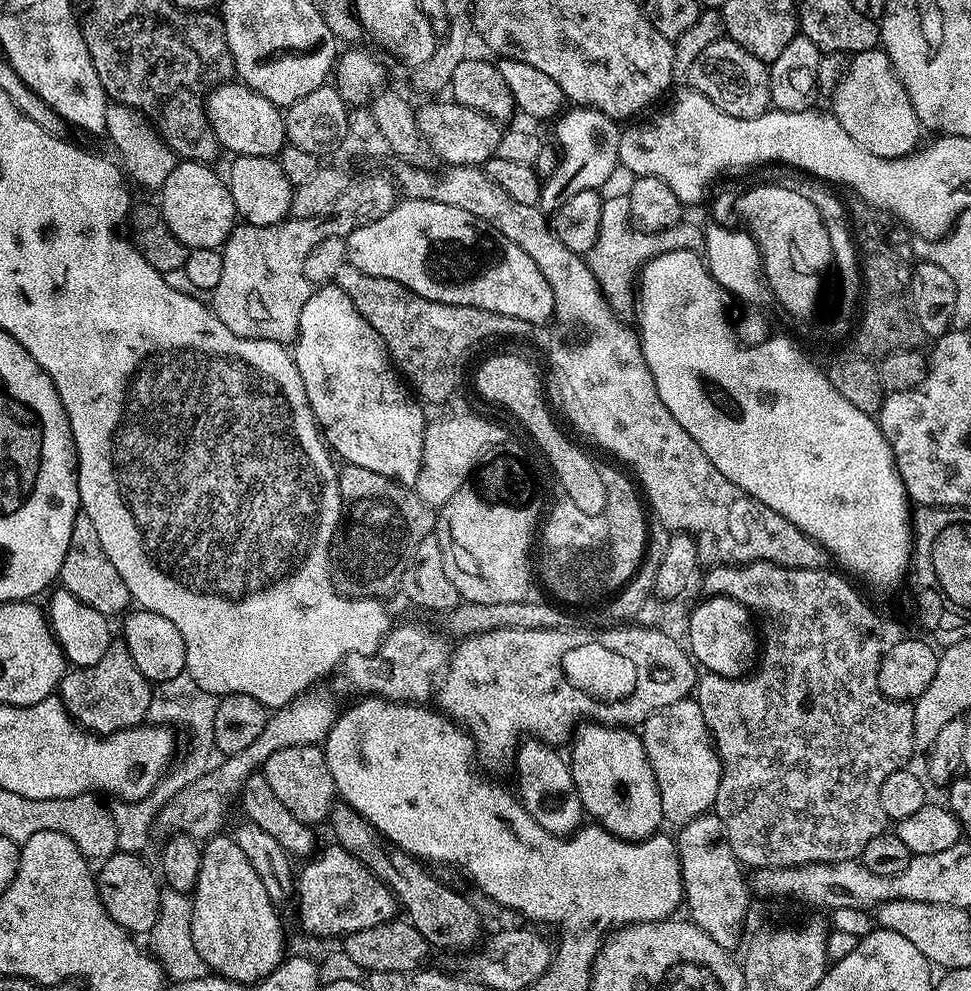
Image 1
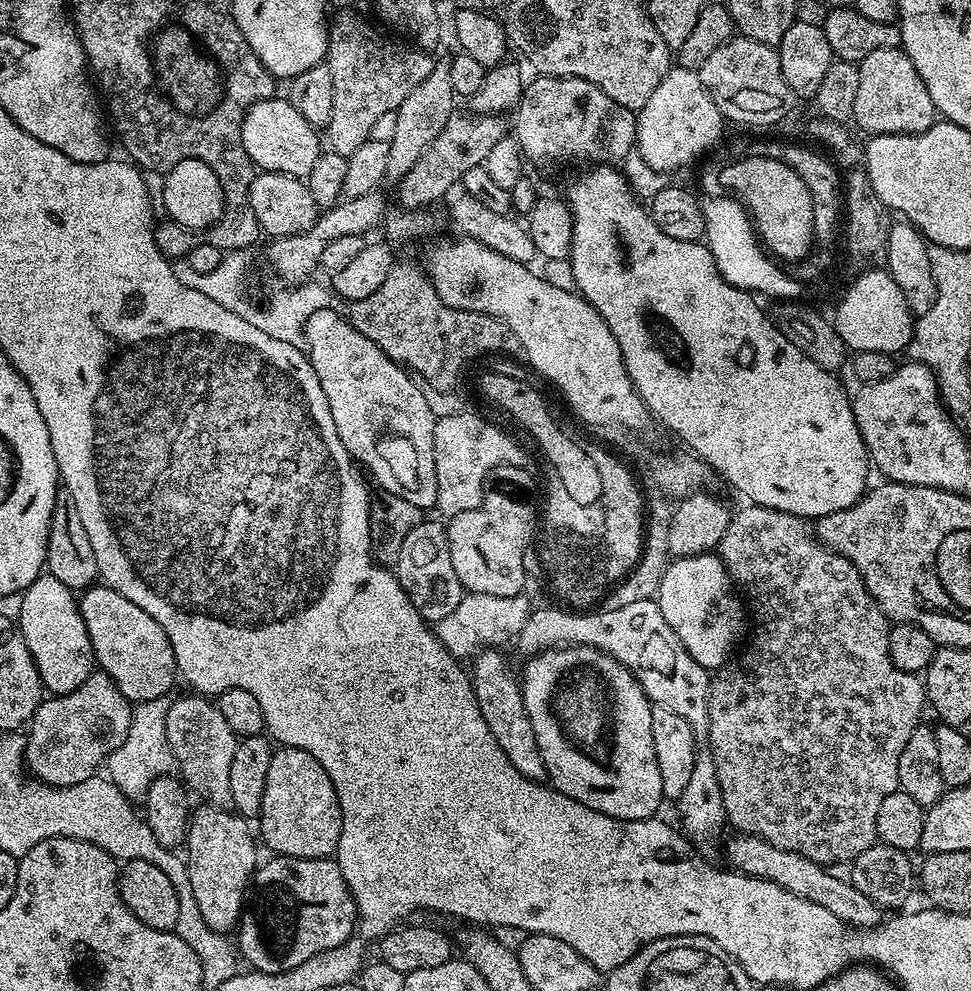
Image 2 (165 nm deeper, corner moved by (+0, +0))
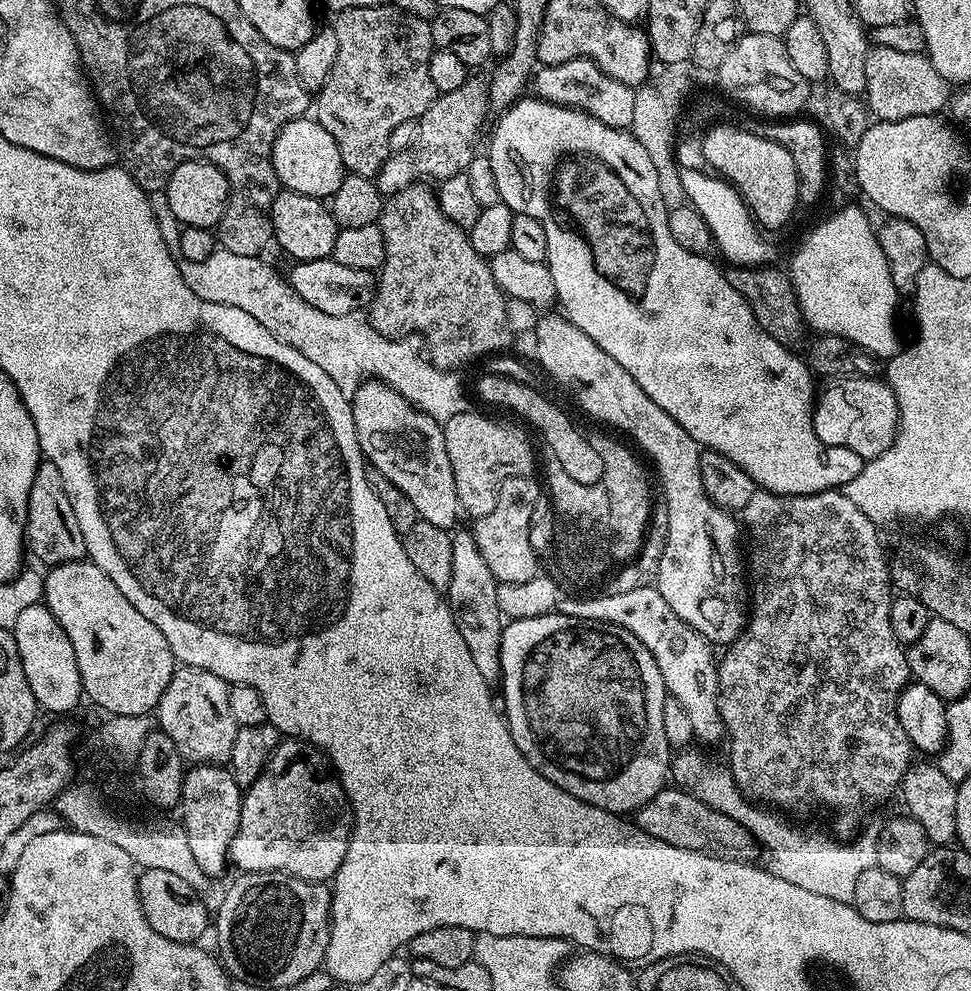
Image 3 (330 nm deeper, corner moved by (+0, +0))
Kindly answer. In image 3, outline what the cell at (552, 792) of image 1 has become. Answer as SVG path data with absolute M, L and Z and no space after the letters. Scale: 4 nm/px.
M471 530L452 532L452 549L452 574L446 590L448 608L454 614L454 626L458 626L462 639L466 641L474 666L492 686L502 676L500 651L505 625L498 602L498 581L494 574L490 574L490 566L486 566L486 558L482 558L482 550L478 550L478 542Z

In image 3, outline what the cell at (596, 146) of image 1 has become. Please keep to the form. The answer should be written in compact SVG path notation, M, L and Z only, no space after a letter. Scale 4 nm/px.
M571 60L561 64L546 64L534 72L535 95L551 104L562 104L566 108L581 108L586 114L606 122L606 126L631 129L636 88L618 82L606 74L593 60Z

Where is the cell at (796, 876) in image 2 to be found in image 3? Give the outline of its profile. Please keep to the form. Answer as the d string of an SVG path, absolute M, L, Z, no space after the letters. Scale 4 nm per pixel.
M666 786L658 794L654 794L654 798L646 802L646 806L634 813L634 823L644 833L678 849L746 858L756 848L755 837L750 834L748 828L734 818L706 806L706 802L679 786Z

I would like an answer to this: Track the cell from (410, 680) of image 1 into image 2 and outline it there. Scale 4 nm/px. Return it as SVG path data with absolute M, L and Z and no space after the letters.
M469 592L448 617L435 621L436 637L440 639L442 646L446 646L446 650L450 650L450 654L461 662L475 657L476 653L483 652L486 648L504 646L500 644L506 643L507 640L515 641L526 626L530 615L526 597L524 594L499 596Z

